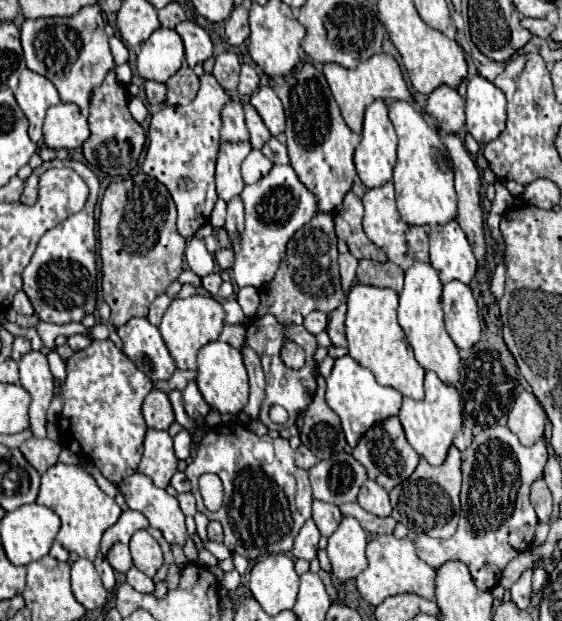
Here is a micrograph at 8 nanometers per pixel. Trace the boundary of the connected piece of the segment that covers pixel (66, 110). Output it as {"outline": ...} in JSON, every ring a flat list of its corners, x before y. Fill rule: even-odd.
{"outline":[[60,102,48,110,44,120,44,142,48,148,74,150,80,148,88,136,88,122,78,106]]}

